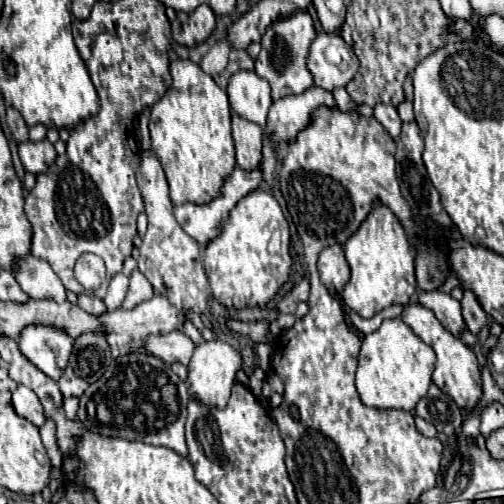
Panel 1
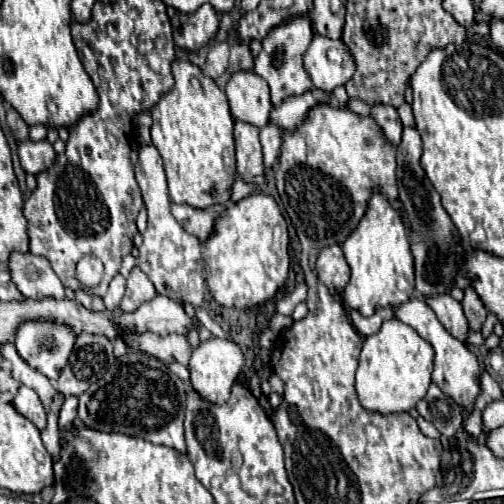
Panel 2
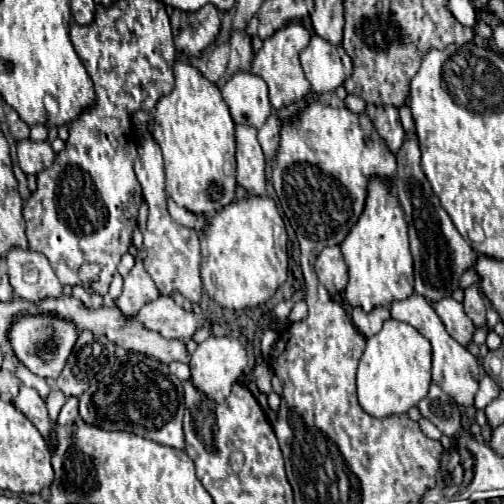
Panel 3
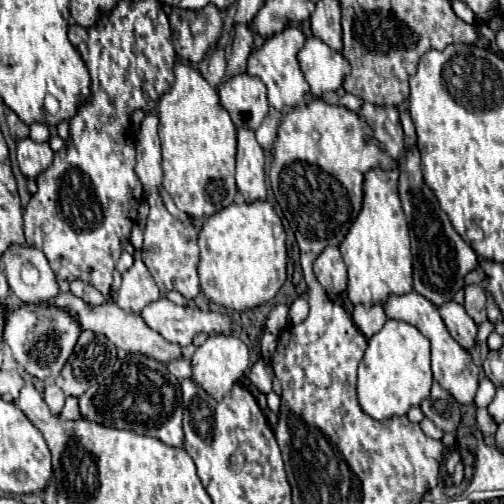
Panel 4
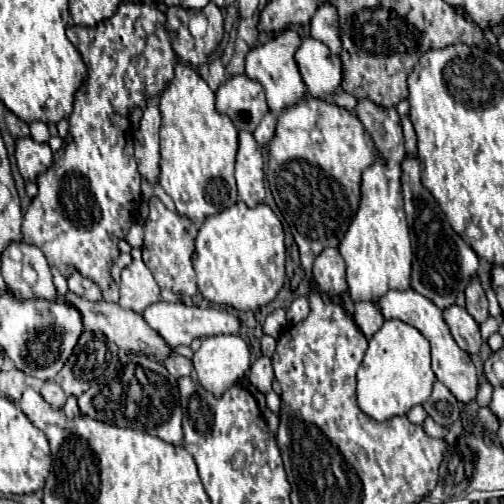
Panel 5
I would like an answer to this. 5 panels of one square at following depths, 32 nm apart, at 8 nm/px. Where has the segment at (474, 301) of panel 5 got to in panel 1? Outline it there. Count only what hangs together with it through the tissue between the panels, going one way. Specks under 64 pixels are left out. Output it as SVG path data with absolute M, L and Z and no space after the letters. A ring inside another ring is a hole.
M464 290L464 298L462 298L460 304L462 304L462 316L464 316L464 322L466 322L468 330L478 334L482 330L482 326L486 324L488 314L480 306L476 294L472 290Z

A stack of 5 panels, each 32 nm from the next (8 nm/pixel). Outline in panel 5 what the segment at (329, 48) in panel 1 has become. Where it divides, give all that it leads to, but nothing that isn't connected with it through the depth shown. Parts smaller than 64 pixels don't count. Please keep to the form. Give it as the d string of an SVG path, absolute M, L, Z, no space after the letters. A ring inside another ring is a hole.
M304 38L294 58L310 96L326 98L340 86L342 82L340 58L332 56L320 40Z

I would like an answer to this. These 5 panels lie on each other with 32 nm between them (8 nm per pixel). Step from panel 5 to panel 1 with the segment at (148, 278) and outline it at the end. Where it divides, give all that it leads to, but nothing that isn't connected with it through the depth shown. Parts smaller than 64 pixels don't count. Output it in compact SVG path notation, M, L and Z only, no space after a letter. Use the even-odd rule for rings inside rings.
M136 268L136 270L130 274L130 286L128 286L126 298L124 298L124 302L122 302L122 308L124 308L124 310L132 310L132 308L136 308L140 302L150 300L152 296L154 296L152 284L150 284L148 278Z

